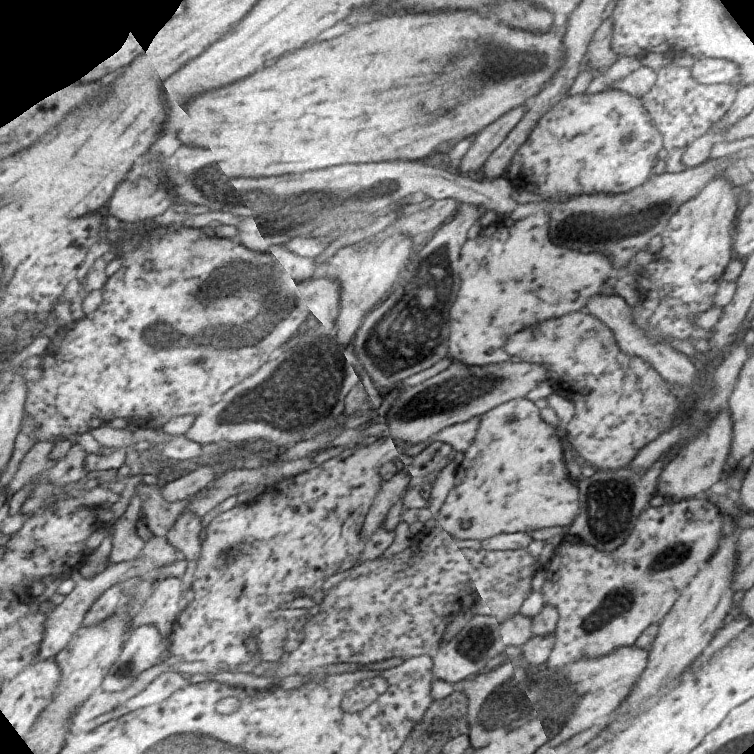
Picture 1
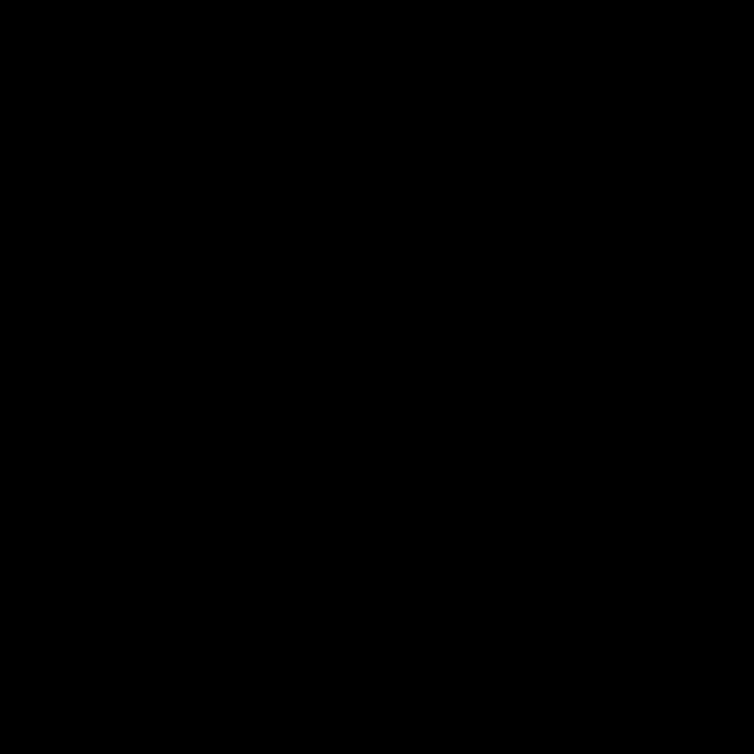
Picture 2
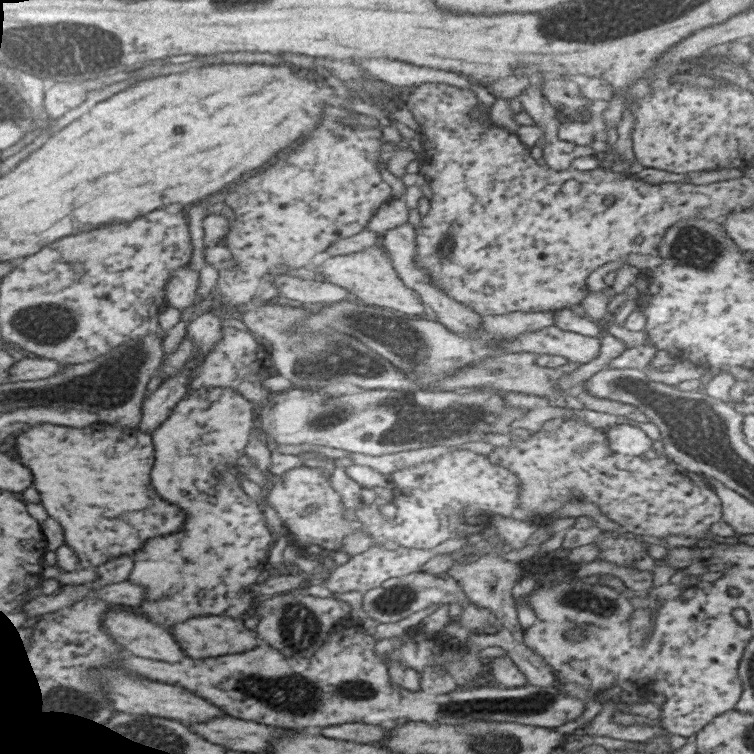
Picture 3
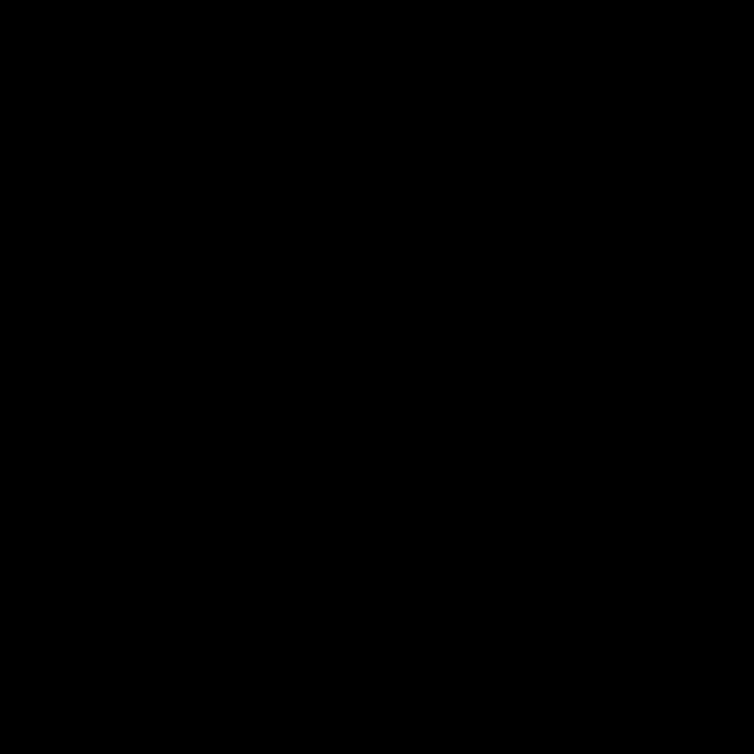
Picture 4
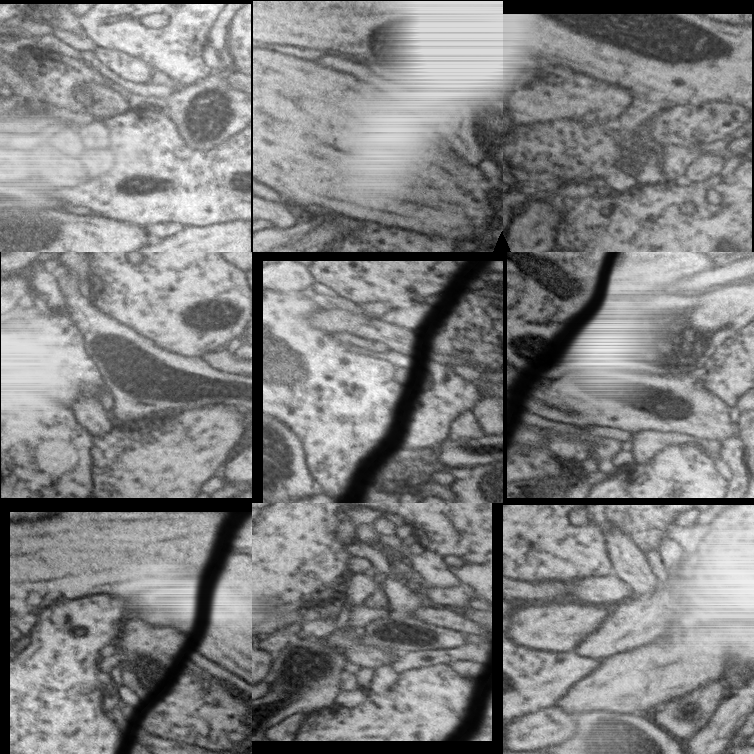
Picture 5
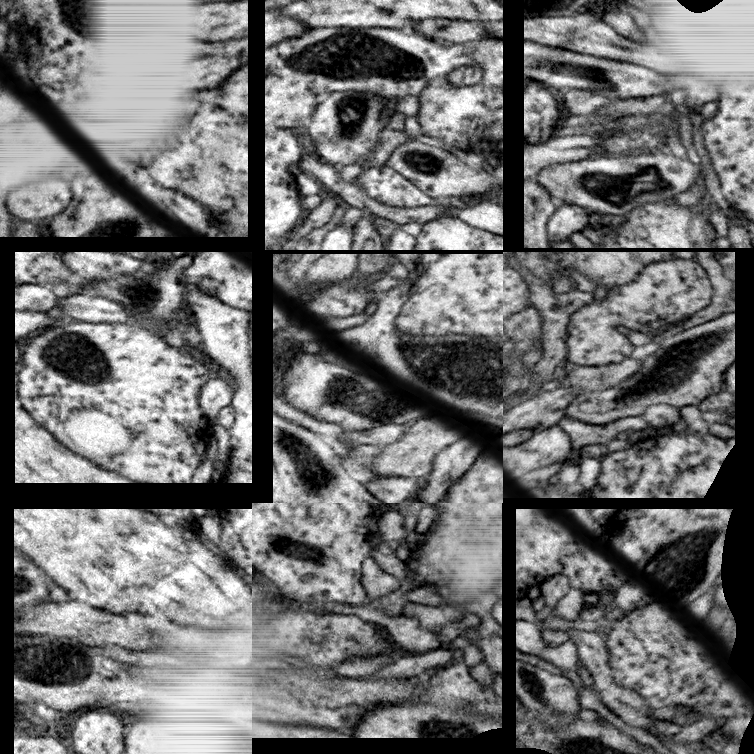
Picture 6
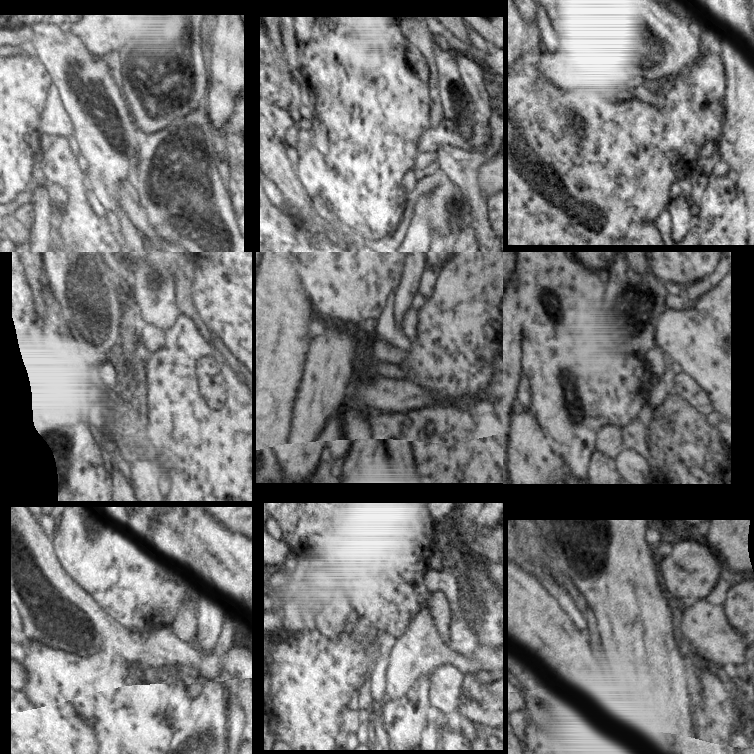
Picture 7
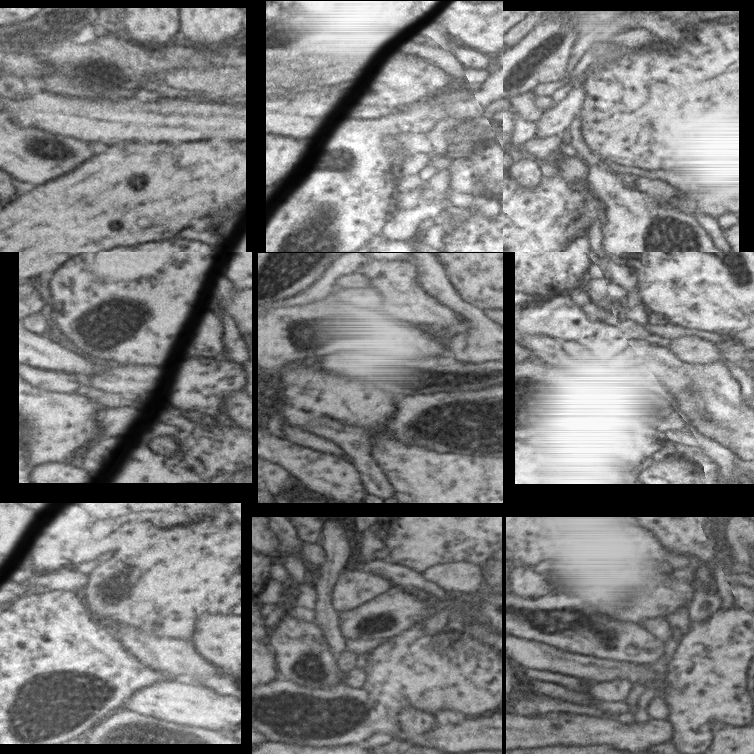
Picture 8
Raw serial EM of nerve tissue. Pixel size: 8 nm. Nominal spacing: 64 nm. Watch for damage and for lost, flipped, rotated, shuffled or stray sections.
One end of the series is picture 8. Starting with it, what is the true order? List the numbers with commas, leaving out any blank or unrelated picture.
8, 6, 3, 5, 7, 1

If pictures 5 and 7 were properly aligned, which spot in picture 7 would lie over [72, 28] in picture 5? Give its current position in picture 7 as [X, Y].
[0, 213]

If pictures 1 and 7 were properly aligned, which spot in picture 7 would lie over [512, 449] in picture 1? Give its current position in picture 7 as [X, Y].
[7, 99]

